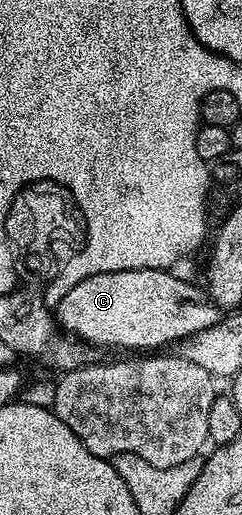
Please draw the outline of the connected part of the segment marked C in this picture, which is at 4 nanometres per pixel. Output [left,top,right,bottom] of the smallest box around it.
[55,269,222,351]

